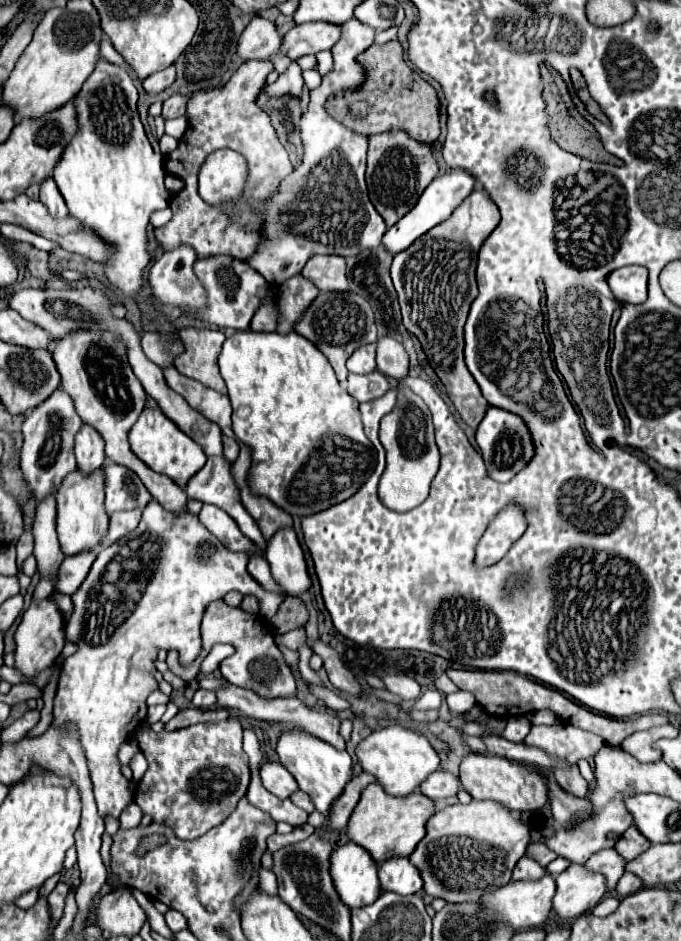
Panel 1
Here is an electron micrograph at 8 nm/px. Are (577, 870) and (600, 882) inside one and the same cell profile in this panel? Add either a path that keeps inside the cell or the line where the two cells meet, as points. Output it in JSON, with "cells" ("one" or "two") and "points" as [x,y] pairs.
{"cells":"one","points":[[584,884]]}

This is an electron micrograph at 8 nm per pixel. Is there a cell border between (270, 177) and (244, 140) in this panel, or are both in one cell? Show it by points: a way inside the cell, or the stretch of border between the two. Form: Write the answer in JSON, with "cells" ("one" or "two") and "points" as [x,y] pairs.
{"cells":"one","points":[[260,157]]}

